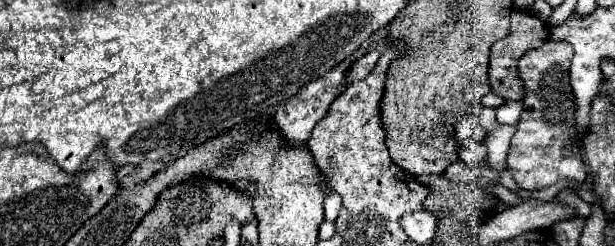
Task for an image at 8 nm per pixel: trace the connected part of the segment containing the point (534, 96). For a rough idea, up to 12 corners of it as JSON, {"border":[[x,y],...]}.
{"border":[[572,47],[520,57],[506,169],[520,189],[582,183]]}

